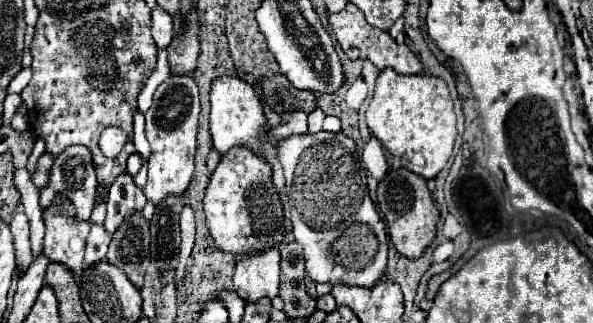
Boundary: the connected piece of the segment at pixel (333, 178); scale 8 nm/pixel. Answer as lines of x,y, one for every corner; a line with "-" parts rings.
342,132
290,136
276,148
292,202
294,240
304,248
306,274
314,282
370,288
386,274
386,226
374,208
356,142

